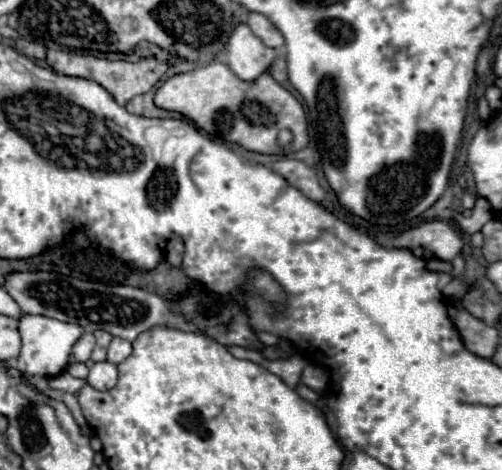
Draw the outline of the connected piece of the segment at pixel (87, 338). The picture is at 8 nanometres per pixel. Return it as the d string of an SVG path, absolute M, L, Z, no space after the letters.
M84 333L72 347L72 355L70 355L70 361L68 363L78 363L78 361L88 361L90 359L90 353L94 349L94 335L92 333Z

